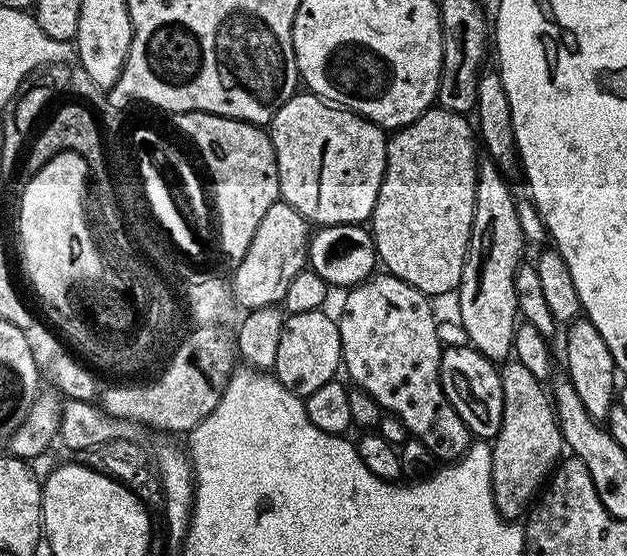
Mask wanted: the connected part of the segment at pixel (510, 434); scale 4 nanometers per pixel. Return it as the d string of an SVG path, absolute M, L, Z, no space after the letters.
M516 358L510 359L504 367L500 369L500 374L505 405L501 425L491 441L493 450L491 478L493 479L493 501L498 512L506 518L517 518L521 511L522 515L530 507L531 501L542 491L543 485L562 459L563 437L550 393L546 389L545 392L541 389L542 381L539 377L531 374L531 370L527 370L527 366L523 366Z

